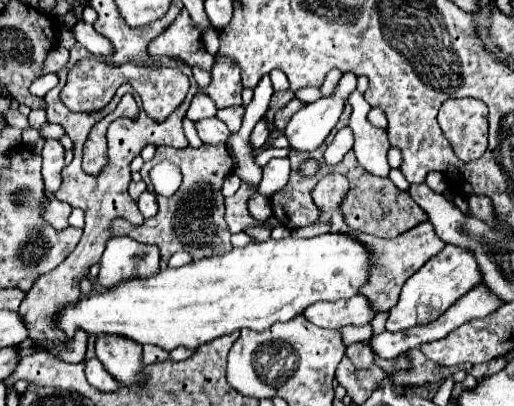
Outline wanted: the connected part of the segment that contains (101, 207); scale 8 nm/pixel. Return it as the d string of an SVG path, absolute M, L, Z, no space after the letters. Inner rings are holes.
M75 44L69 52L71 52L71 60L67 62L67 66L63 70L57 72L59 74L59 84L45 94L45 102L47 102L47 120L61 124L65 128L67 136L75 144L75 158L73 158L73 162L69 166L63 168L63 184L55 192L55 196L57 196L57 200L67 202L73 208L81 208L85 212L85 228L83 228L83 236L81 236L81 242L77 244L77 248L65 258L63 264L59 264L49 274L43 274L41 278L37 278L33 288L27 292L27 298L19 306L19 314L23 314L23 320L25 320L27 328L29 328L29 338L33 338L39 344L45 344L45 346L49 346L53 350L59 350L57 348L59 340L65 338L63 330L59 330L57 316L61 314L63 308L75 306L75 302L81 300L79 282L83 278L87 278L89 268L101 260L101 254L105 250L105 242L109 240L111 220L115 216L123 216L123 218L127 218L133 224L141 224L143 222L143 216L139 214L139 208L135 206L135 200L127 192L129 182L131 182L131 174L129 174L131 160L135 156L139 156L139 152L143 150L145 144L157 144L157 146L169 144L173 148L185 148L187 146L187 138L183 134L183 118L186 116L193 94L197 94L197 90L199 90L197 82L195 82L192 76L191 68L183 64L181 60L165 56L153 57L153 64L159 62L163 66L178 66L188 76L190 87L183 104L180 104L165 122L155 122L153 118L147 116L147 112L143 108L140 109L139 116L135 120L121 118L121 120L111 122L111 126L107 130L107 164L105 164L105 168L99 174L87 174L81 168L81 148L83 148L83 142L85 142L91 126L95 122L99 122L101 118L105 118L107 110L99 110L99 112L91 112L91 114L77 114L77 112L69 112L63 106L63 102L59 102L59 94L61 94L61 88L66 84L69 71L75 66L75 62L79 62L81 58L87 56L87 50L83 50L83 46L79 46L79 44Z

